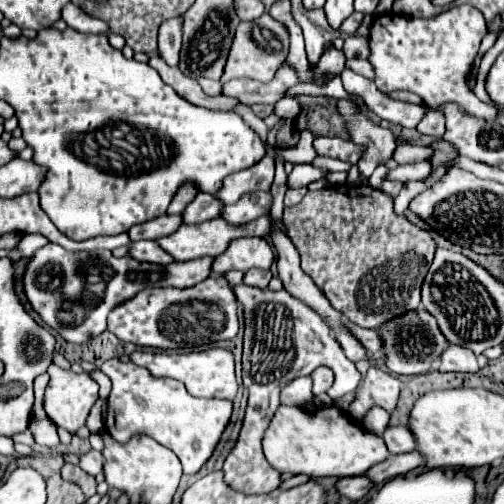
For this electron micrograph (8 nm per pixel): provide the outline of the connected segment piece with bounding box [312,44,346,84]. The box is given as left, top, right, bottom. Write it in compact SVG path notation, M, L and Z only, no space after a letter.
M330 44L330 48L322 54L322 60L318 62L318 68L312 68L314 84L322 84L322 76L326 72L342 72L344 70L344 60L346 60L344 52Z

